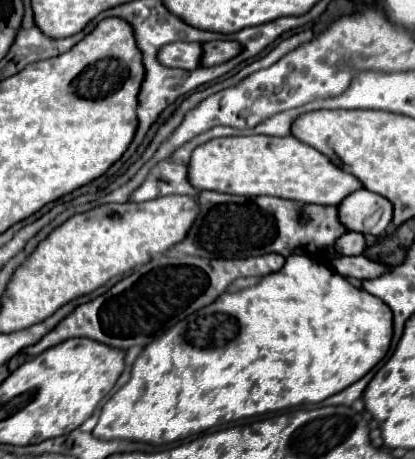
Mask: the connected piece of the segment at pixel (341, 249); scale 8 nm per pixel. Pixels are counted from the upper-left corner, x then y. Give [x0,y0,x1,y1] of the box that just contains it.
[334,232,366,256]

